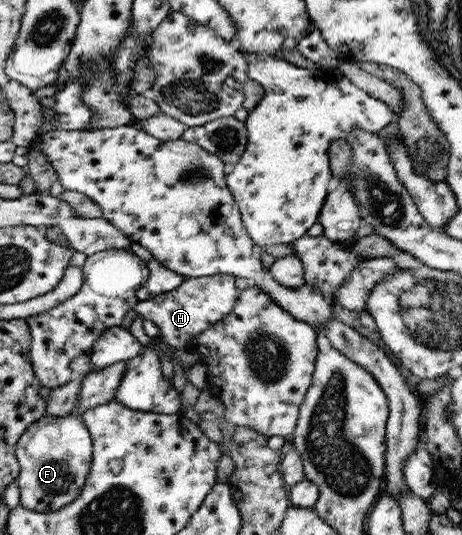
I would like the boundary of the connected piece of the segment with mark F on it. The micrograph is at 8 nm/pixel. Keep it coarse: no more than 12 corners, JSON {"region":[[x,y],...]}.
{"region":[[47,417],[19,443],[20,505],[82,495],[94,460],[81,417]]}

